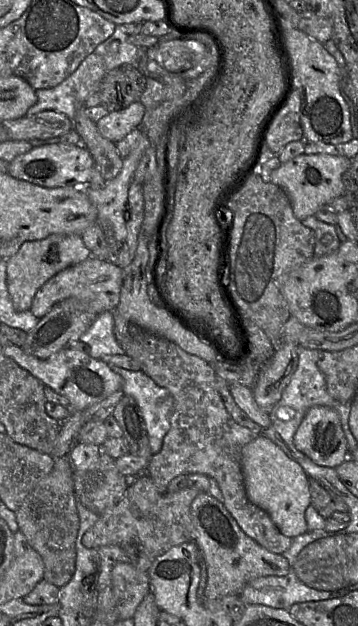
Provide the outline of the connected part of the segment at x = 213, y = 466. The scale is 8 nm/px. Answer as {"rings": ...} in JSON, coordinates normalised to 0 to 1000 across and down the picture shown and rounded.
{"rings":[[[318,500],[318,535],[349,565],[388,580],[394,591],[447,618],[472,623],[486,637],[475,687],[453,717],[425,727],[408,756],[450,788],[500,759],[564,757],[603,767],[623,789],[623,805],[679,850],[726,872],[788,885],[816,861],[785,853],[751,821],[690,794],[676,754],[676,717],[726,693],[659,676],[631,655],[603,620],[603,596],[589,581],[522,564],[489,548],[413,530]]]}

